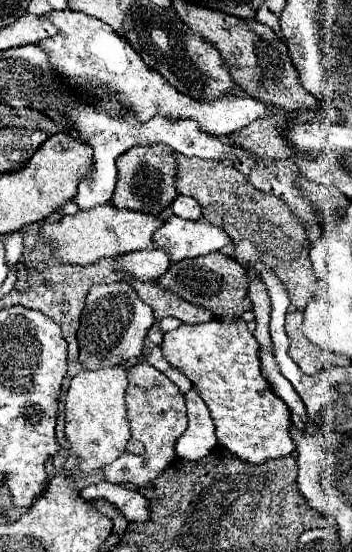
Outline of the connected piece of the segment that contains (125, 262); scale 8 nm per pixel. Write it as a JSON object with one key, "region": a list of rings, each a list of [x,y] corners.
{"region":[[[152,247],[118,257],[116,267],[124,271],[124,279],[138,277],[142,281],[152,281],[158,279],[170,267],[170,257],[166,249]]]}

